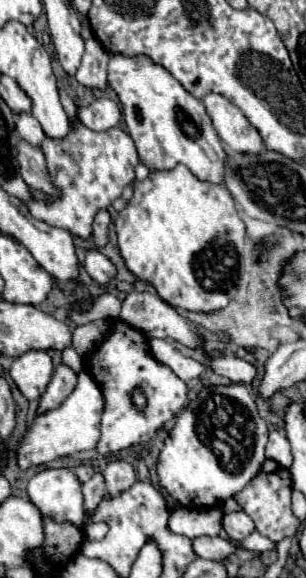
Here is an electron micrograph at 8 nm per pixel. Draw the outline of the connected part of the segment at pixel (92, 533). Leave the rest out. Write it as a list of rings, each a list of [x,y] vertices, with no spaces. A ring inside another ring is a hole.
[[[105,522],[94,523],[88,526],[85,526],[85,536],[89,540],[101,540],[107,534],[109,530],[108,525]]]

